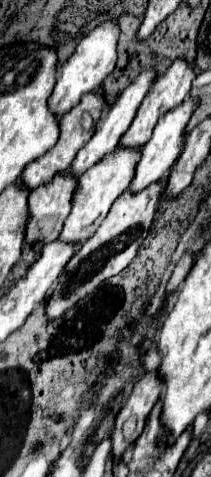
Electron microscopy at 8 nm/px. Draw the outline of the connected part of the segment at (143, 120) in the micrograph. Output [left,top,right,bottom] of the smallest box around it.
[119,56,195,148]

